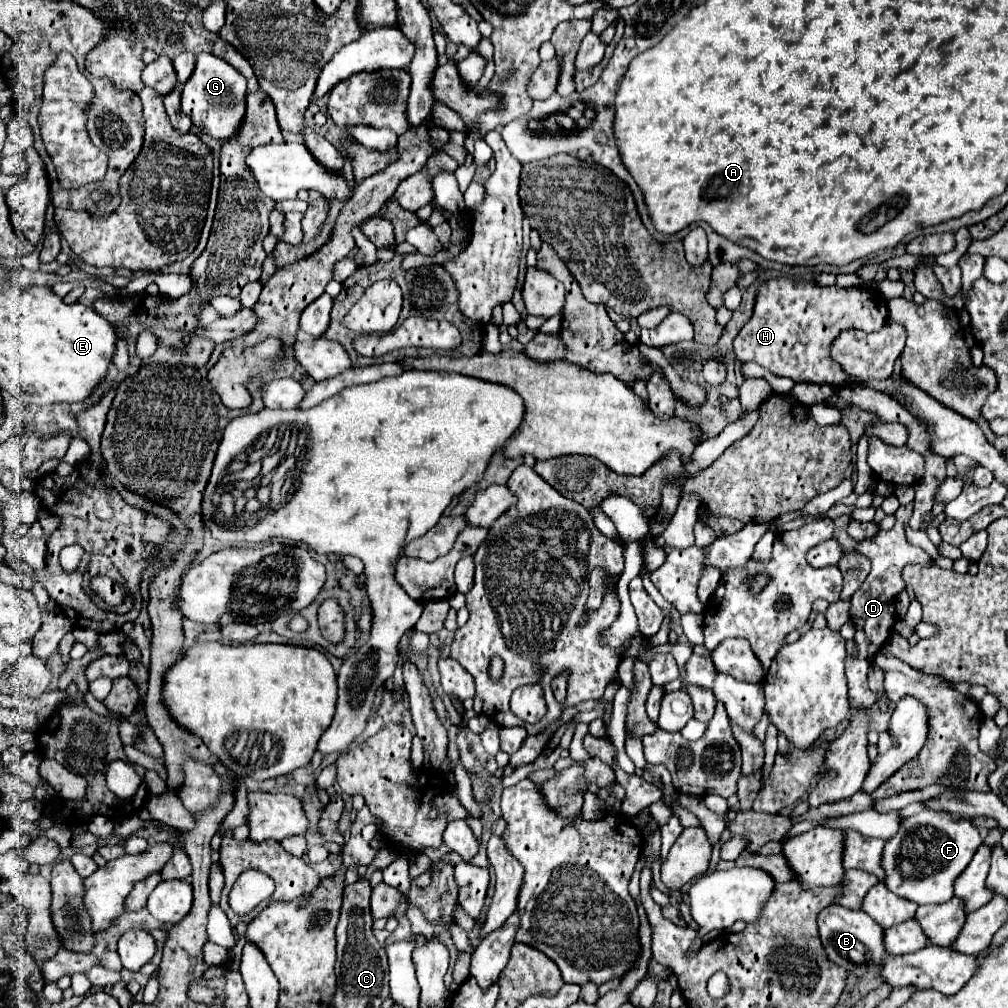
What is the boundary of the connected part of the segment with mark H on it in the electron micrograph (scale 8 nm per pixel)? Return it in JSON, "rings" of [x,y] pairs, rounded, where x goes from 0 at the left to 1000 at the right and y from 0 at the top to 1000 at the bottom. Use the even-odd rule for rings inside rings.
{"rings":[[[765,277],[753,285],[751,301],[747,314],[739,320],[733,332],[727,338],[729,352],[733,358],[749,358],[755,364],[761,364],[773,374],[783,374],[789,380],[836,380],[842,372],[824,356],[822,346],[828,334],[832,334],[838,326],[854,326],[854,328],[870,328],[880,318],[880,297],[870,291],[866,285],[814,285],[807,279],[799,277]]]}

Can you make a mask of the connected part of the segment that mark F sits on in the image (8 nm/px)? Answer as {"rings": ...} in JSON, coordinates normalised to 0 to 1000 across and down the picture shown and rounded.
{"rings":[[[916,803],[894,814],[892,824],[878,836],[874,860],[878,864],[878,880],[910,898],[938,896],[945,890],[945,874],[949,866],[961,858],[967,844],[975,836],[963,814],[945,814],[939,807],[922,807]]]}

